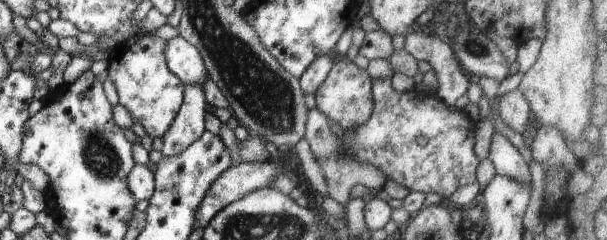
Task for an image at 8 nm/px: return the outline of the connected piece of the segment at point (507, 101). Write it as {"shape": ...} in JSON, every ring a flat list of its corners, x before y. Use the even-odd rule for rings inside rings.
{"shape":[[519,89,506,93,498,102,498,111,505,123,521,135,530,126,530,105]]}

